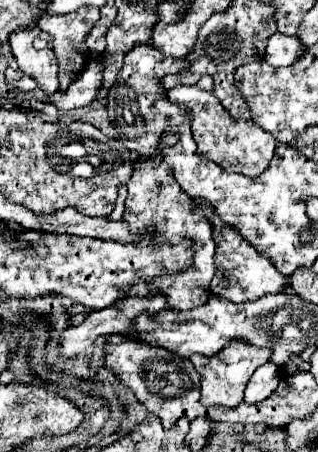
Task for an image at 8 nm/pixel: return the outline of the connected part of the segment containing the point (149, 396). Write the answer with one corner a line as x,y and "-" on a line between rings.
129,339
119,345
107,341
107,355
105,365
117,373
117,379
131,387
137,399
151,411
157,419
161,419
165,429
171,429
181,417
195,419
205,417
209,419
209,407
201,405
199,401
199,389
201,389
201,377
197,375
195,367
189,363
189,359
183,359
179,355
173,355
161,347
151,347
141,341

